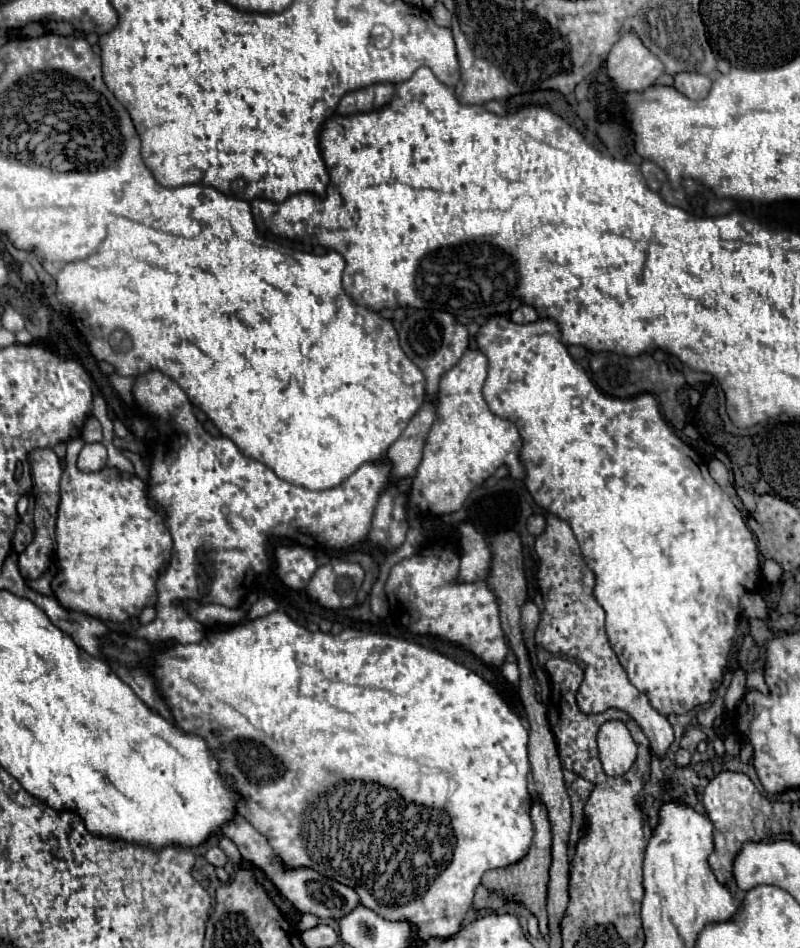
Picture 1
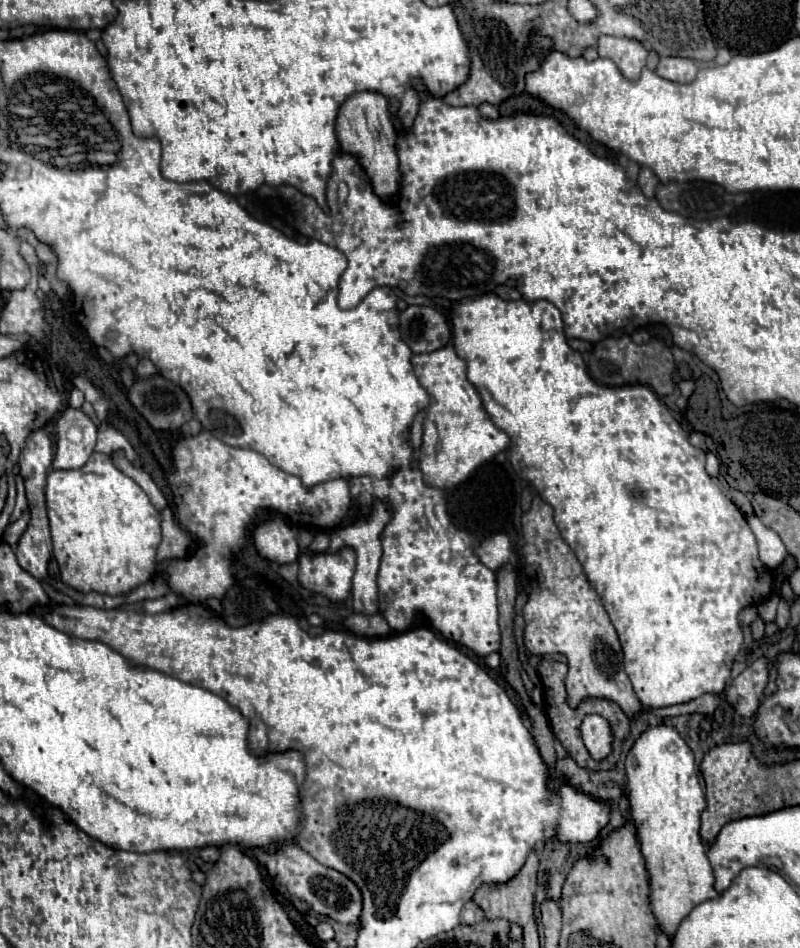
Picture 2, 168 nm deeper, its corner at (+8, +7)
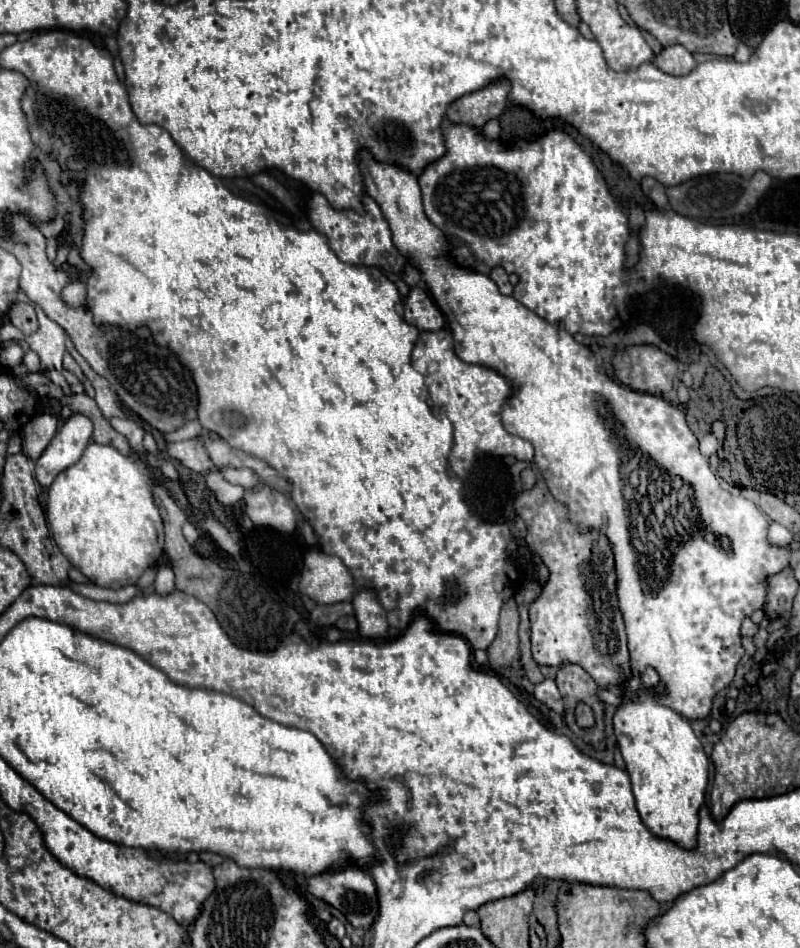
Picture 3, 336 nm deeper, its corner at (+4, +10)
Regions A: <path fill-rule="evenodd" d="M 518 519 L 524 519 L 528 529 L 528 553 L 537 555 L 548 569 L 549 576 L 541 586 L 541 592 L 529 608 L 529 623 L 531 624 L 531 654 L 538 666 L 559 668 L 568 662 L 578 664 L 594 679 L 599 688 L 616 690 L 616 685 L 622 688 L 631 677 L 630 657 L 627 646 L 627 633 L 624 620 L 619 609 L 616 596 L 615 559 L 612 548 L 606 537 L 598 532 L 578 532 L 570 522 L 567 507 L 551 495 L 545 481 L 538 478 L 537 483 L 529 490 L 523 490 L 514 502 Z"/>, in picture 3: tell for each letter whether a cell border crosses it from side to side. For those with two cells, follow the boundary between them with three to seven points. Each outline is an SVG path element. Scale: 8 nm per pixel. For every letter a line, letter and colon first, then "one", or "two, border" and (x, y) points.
A: one

